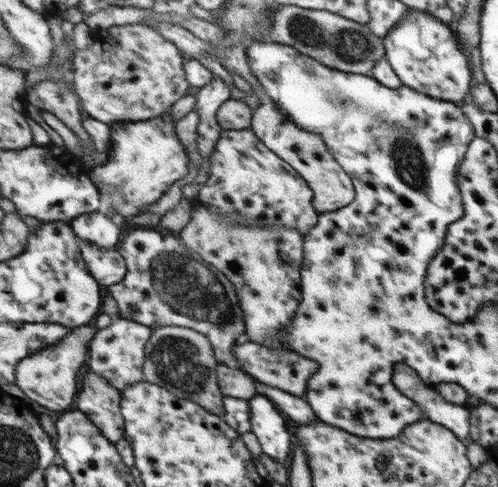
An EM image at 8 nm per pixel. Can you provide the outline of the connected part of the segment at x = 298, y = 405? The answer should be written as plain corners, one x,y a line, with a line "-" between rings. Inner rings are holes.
257,380
257,385
258,393
269,397
293,421
298,421
300,424
307,424
313,422
313,420
319,420
314,413
314,408
304,397
286,393
286,391
278,389
278,387
272,387
267,382

